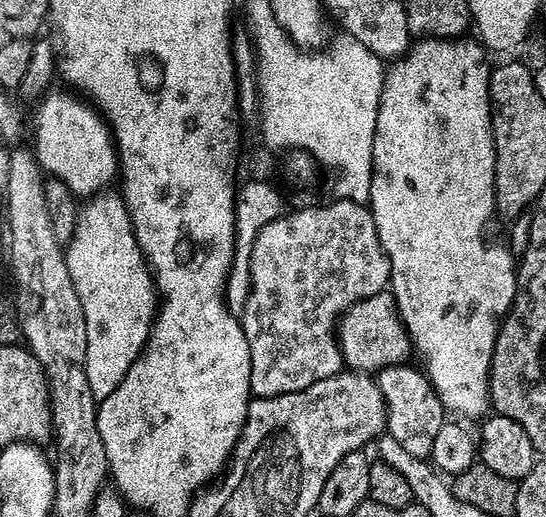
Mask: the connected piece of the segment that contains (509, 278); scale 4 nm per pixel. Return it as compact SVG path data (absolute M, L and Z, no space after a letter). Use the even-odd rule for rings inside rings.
M419 38L412 43L407 50L407 55L394 61L386 69L383 77L383 89L381 90L381 102L377 110L377 130L373 134L373 166L371 167L371 198L369 207L373 214L373 222L377 226L377 238L381 238L381 246L385 250L385 254L389 258L389 266L391 267L391 278L389 281L389 291L393 294L395 305L399 311L401 322L407 331L407 337L411 340L411 346L414 355L419 356L418 363L421 365L422 371L427 377L427 381L431 384L432 390L439 395L439 401L443 404L444 409L448 413L456 412L456 417L465 418L463 416L479 416L483 418L488 415L489 405L491 403L491 391L489 390L489 374L491 373L491 359L493 358L493 346L495 339L499 333L500 321L506 316L511 304L515 301L515 277L517 275L517 260L516 257L511 257L511 252L503 244L487 245L487 223L491 220L491 215L496 215L497 209L495 206L495 139L491 133L491 99L489 98L489 78L491 77L492 65L486 64L483 61L485 49L478 39L472 38Z

